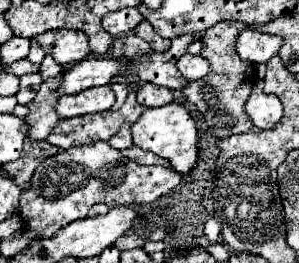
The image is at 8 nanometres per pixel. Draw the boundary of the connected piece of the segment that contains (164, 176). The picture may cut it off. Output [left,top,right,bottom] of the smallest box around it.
[19,142,181,238]

